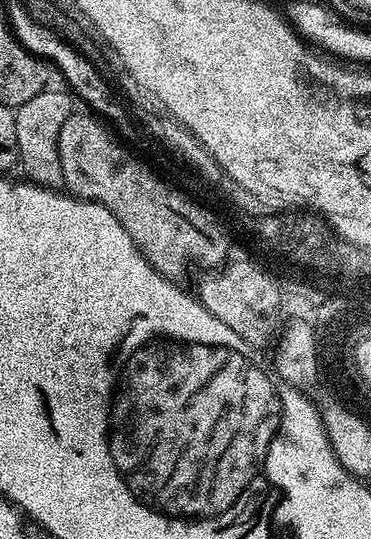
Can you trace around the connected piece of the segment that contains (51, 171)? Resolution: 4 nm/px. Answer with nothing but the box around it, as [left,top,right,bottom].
[16,89,74,189]

